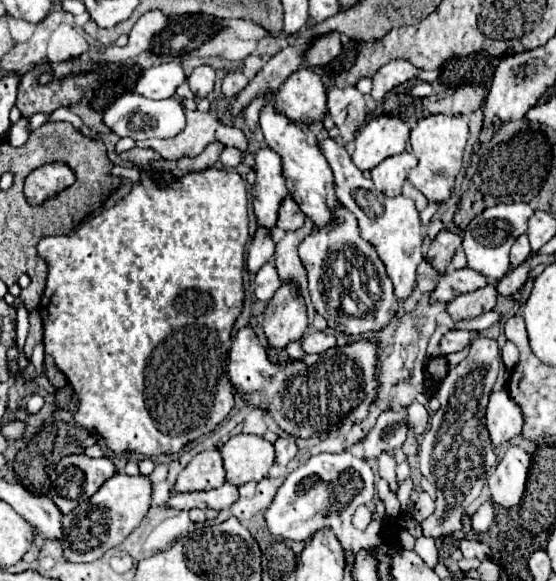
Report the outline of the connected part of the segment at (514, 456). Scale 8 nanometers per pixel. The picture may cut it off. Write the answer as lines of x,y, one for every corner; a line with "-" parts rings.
510,446
506,450
496,470
488,476
488,488
496,504
504,508
514,508
520,504
524,496
530,462
532,456
520,446

